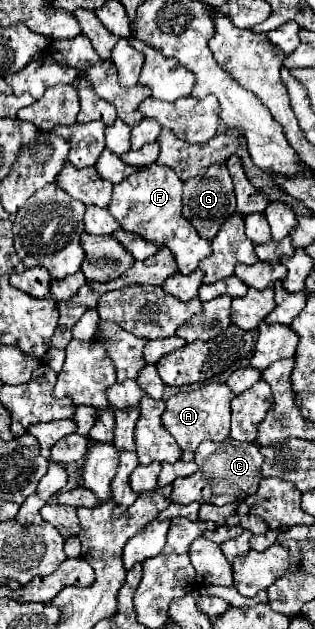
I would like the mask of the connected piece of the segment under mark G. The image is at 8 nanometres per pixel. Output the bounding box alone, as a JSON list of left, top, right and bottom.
[183,163,237,241]

